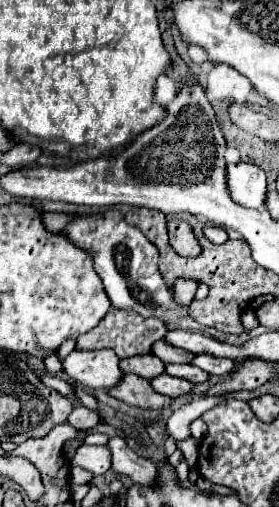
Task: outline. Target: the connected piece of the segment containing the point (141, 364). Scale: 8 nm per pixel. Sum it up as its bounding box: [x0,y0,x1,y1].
[120,353,164,381]

